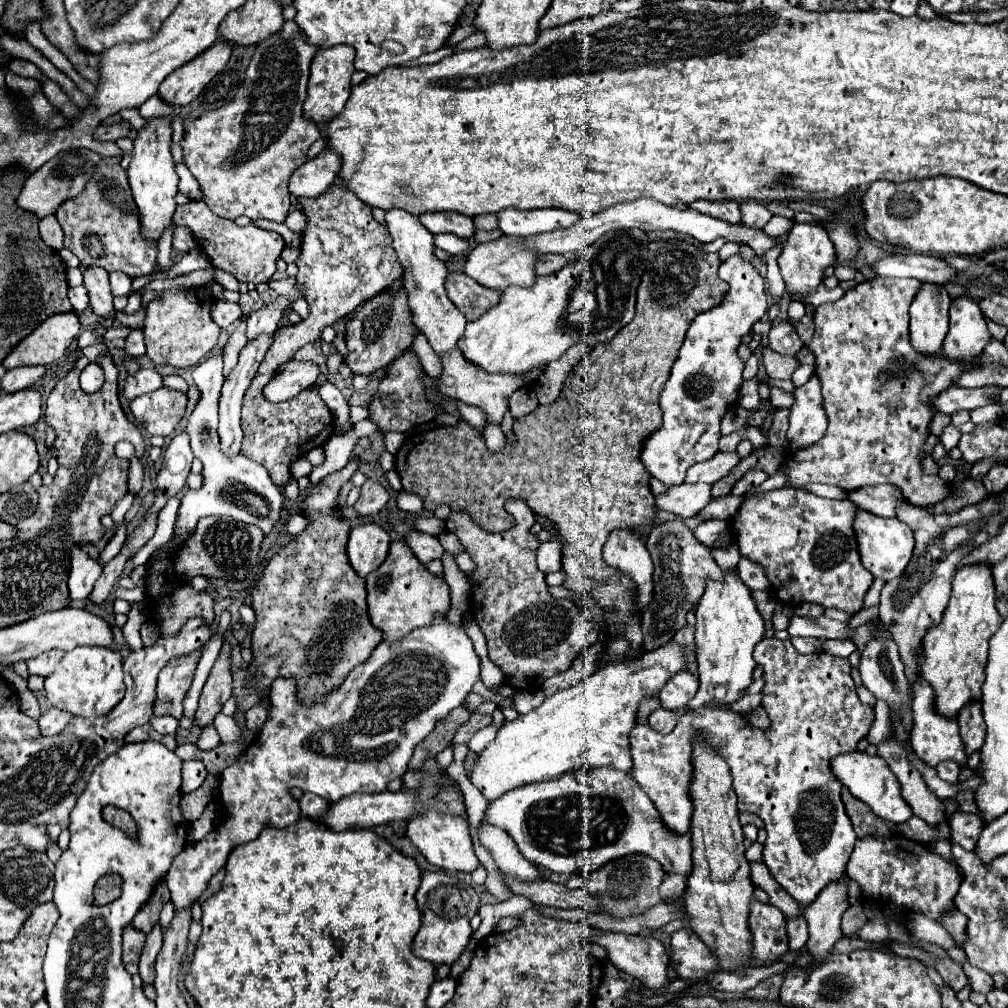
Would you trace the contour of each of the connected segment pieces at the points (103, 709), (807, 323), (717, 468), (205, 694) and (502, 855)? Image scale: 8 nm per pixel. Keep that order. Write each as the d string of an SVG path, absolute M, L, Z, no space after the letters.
M74 648L72 652L66 652L44 682L44 694L54 708L84 718L106 716L124 698L124 692L122 658L120 654L110 652L110 648Z
M804 316L804 318L800 318L794 326L796 326L798 336L804 340L804 344L808 344L808 342L810 342L810 338L812 338L812 334L814 334L814 324L812 324L812 318Z
M724 452L724 454L716 454L712 460L694 464L688 472L686 472L686 480L684 482L706 482L706 484L714 484L720 478L728 476L730 470L740 462L740 454L738 452Z
M222 646L220 656L204 684L198 710L196 710L196 722L200 728L208 726L214 716L222 710L224 702L232 696L232 674L230 674L230 646Z
M480 822L478 836L480 836L480 842L492 852L492 858L502 872L508 872L510 876L516 876L518 880L540 878L538 868L532 862L524 860L524 856L520 856L514 840L504 830L490 828L488 824Z

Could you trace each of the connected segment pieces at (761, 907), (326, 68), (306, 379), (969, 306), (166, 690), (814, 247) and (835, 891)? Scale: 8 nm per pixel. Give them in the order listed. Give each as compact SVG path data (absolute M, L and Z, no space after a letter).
M752 900L750 932L752 932L752 958L756 964L774 964L778 956L788 952L786 918L772 904Z
M344 44L330 48L330 50L320 50L310 66L310 84L308 84L308 98L304 102L304 118L314 122L314 124L326 124L332 118L336 118L342 110L346 100L350 98L350 78L354 74L354 48L348 48Z
M290 360L282 364L272 380L264 386L264 398L272 402L286 402L306 390L308 386L316 384L318 378L318 366L314 362L300 362Z
M956 298L950 304L950 330L946 334L942 356L972 364L990 342L991 335L976 302Z
M202 646L186 656L172 658L162 672L158 674L158 698L154 704L154 714L172 714L174 718L182 718L184 708L182 700L192 684L194 670L198 666L198 660L202 656Z
M806 222L806 224L794 224L786 236L786 244L778 256L778 266L782 272L782 278L786 282L786 288L790 294L808 294L814 292L816 286L824 278L824 268L834 264L836 252L834 244L822 224Z
M844 876L842 882L824 888L822 894L804 910L804 918L808 922L808 932L810 932L806 948L816 964L820 964L828 954L832 954L832 946L842 938L840 920L844 908L848 908L846 890L848 884Z

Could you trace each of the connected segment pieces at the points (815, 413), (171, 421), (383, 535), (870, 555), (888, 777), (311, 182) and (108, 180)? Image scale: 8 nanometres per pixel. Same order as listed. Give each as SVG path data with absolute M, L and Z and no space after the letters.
M814 374L804 386L794 392L796 404L790 410L790 428L786 432L786 452L798 452L826 434L826 416L822 408L820 380Z
M162 386L156 392L150 392L150 394L144 394L144 396L136 398L136 400L132 400L130 402L130 408L132 408L134 418L144 424L144 428L146 428L146 432L150 436L170 436L176 430L176 426L182 420L182 416L184 416L186 394Z
M358 524L350 532L348 558L358 576L368 576L384 562L390 546L390 536L378 524Z
M858 510L854 516L854 534L858 542L860 562L866 570L874 574L874 578L892 580L904 574L904 568L908 566L908 560L912 558L912 550L914 550L914 536L908 524L896 518L882 518L866 510Z
M852 752L852 754L840 754L832 758L832 774L834 778L850 790L850 794L862 802L866 802L876 816L882 820L902 824L908 818L912 818L912 810L904 806L904 800L900 800L900 784L896 784L892 772L888 772L888 766L878 756L868 756L866 752Z
M322 150L316 158L304 162L290 178L290 192L298 198L320 196L340 172L340 156L332 150Z
M104 156L92 178L86 182L86 188L76 196L66 200L58 212L56 220L64 230L64 246L80 258L84 268L102 266L104 270L120 270L130 278L150 274L156 266L156 242L148 242L140 234L140 216L134 204L126 170L120 166L120 156Z

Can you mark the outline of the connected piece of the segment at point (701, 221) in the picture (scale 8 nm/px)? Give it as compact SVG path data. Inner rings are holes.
M638 198L634 202L614 204L612 208L606 208L606 210L596 212L596 214L584 214L572 228L548 232L548 234L542 234L542 236L528 236L528 238L522 238L522 240L524 240L526 248L532 248L532 250L536 250L540 254L548 254L548 252L570 254L570 252L578 252L578 250L594 244L600 236L604 236L610 230L626 230L626 228L640 228L644 232L650 232L650 230L676 230L676 232L692 236L694 240L698 240L702 244L714 242L716 238L724 238L724 240L740 244L740 246L742 244L750 246L758 256L762 256L764 252L772 250L778 244L776 238L766 236L764 230L760 230L760 228L748 228L744 224L730 224L730 222L718 220L714 216L702 214L698 210L666 206L666 204L662 204L658 200L652 200L652 198Z

